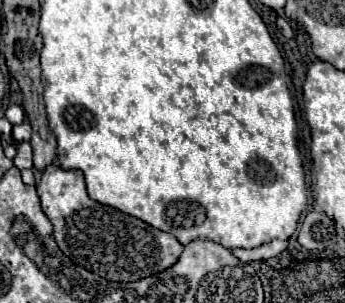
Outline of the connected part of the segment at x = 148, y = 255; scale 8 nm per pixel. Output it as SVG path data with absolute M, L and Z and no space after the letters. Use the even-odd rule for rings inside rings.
M47 166L37 184L37 194L45 216L53 222L53 236L61 252L77 266L83 266L105 280L135 282L149 274L159 274L173 266L183 250L173 234L161 232L143 220L91 200L81 170Z

